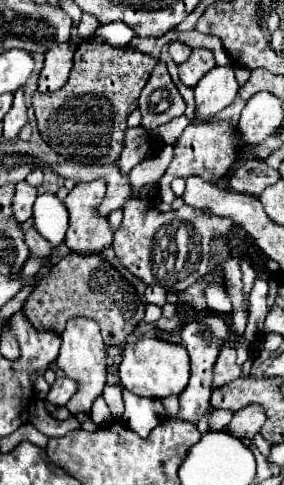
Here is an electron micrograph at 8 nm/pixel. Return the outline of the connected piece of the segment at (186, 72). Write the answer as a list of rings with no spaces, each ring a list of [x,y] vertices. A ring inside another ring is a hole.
[[[195,47],[189,55],[189,59],[185,63],[179,63],[177,69],[179,69],[179,77],[181,81],[187,85],[187,87],[195,87],[197,81],[201,79],[201,75],[205,75],[205,71],[213,69],[215,67],[215,57],[213,57],[213,51],[209,49],[201,49],[201,47]]]

